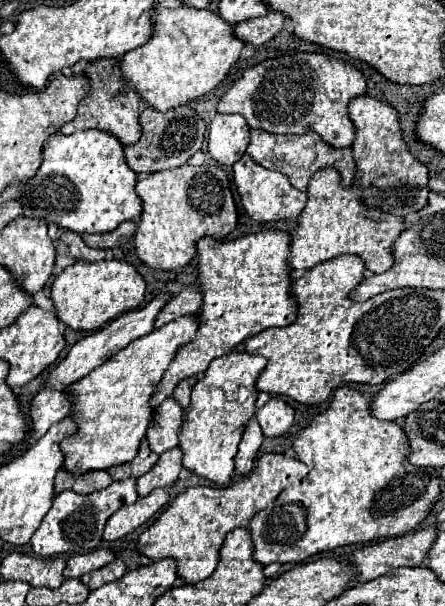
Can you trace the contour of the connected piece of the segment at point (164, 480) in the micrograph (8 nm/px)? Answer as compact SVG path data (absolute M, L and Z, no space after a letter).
M176 446L164 454L160 454L160 460L148 470L144 476L138 478L138 490L140 496L148 496L154 488L166 488L178 480L178 474L182 470L182 450Z

